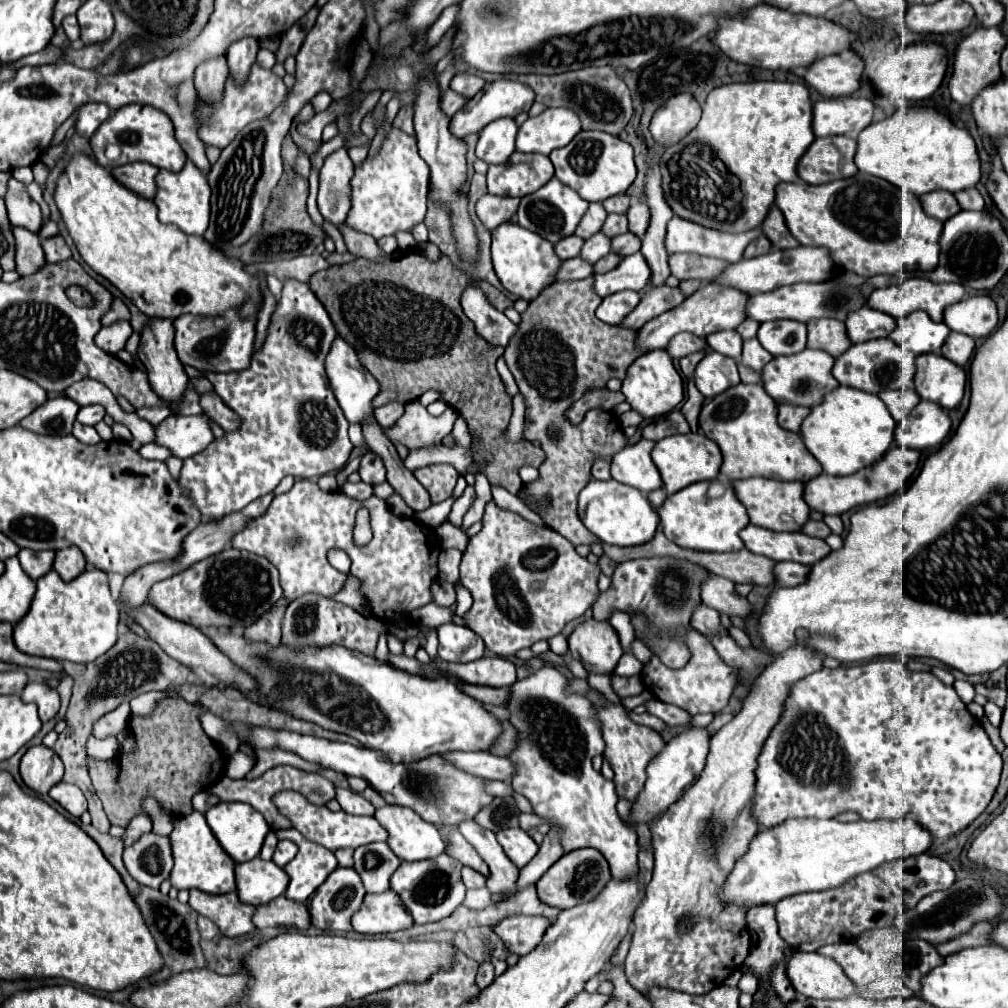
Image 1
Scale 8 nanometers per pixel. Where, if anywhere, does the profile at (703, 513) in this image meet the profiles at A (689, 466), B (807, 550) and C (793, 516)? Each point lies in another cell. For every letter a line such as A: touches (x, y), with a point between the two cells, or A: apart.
A: touches (689, 485)
B: touches (740, 534)
C: touches (740, 501)

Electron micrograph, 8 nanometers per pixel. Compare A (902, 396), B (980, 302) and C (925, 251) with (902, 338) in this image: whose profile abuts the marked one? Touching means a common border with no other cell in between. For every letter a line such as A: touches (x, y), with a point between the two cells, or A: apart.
A: apart
B: touches (948, 325)
C: apart

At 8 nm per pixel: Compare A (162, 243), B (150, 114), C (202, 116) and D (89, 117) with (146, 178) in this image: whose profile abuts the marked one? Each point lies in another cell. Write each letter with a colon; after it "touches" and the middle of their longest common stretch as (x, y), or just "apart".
A: touches (128, 187)
B: touches (137, 161)
C: apart
D: apart

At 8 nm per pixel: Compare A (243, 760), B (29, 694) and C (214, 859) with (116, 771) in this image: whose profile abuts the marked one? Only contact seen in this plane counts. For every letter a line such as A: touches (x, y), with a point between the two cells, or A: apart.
A: touches (225, 765)
B: apart
C: touches (184, 815)

